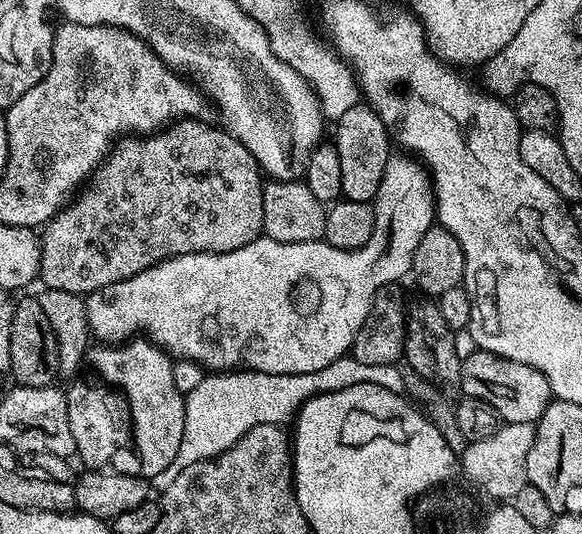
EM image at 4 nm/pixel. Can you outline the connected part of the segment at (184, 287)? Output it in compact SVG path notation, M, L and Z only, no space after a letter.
M402 153L391 154L388 165L384 169L384 181L380 181L380 189L376 193L374 198L373 207L375 211L375 228L372 229L372 235L368 239L368 243L365 244L362 248L356 248L349 251L348 249L338 249L334 247L329 247L325 242L319 241L316 243L285 243L284 241L276 241L275 239L268 239L265 237L260 237L256 241L252 241L248 245L244 245L240 249L232 249L228 253L223 255L213 255L212 253L188 253L187 255L181 255L180 257L172 257L171 259L165 259L160 261L156 265L152 265L148 269L144 269L140 273L136 273L132 277L128 277L124 281L118 281L112 285L104 285L104 289L99 291L93 291L91 295L85 296L86 300L86 316L88 317L88 325L90 326L90 334L95 340L101 341L106 345L117 345L123 341L129 341L138 336L145 336L149 339L151 343L161 347L167 355L173 357L175 360L179 359L191 359L193 363L199 363L203 369L209 369L214 373L225 373L231 369L245 368L247 371L259 371L260 373L276 373L277 375L295 375L296 373L316 373L316 369L324 369L328 365L332 365L332 361L343 358L353 348L354 342L358 332L361 329L361 326L364 325L365 318L368 317L369 310L372 309L373 299L378 293L385 287L397 284L400 280L411 274L414 270L414 254L416 253L416 245L420 245L421 239L424 238L424 233L428 233L430 227L435 226L436 223L436 204L434 201L434 188L430 181L430 176L423 164L419 162L417 158L407 157Z

